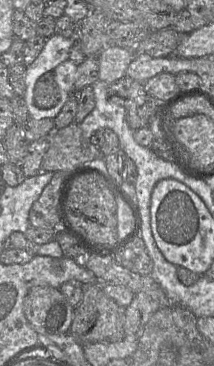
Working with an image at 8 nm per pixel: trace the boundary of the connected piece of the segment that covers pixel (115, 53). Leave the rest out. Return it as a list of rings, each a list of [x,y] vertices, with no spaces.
[[[108,45],[98,54],[99,80],[112,84],[126,76],[126,70],[134,58],[132,50]]]

